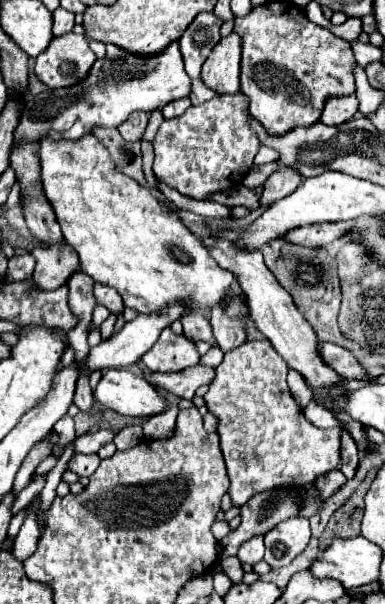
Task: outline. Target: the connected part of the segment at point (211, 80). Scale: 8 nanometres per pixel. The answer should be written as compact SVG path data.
M231 33L223 37L203 63L201 79L215 93L239 91L239 63L241 63L241 37Z

